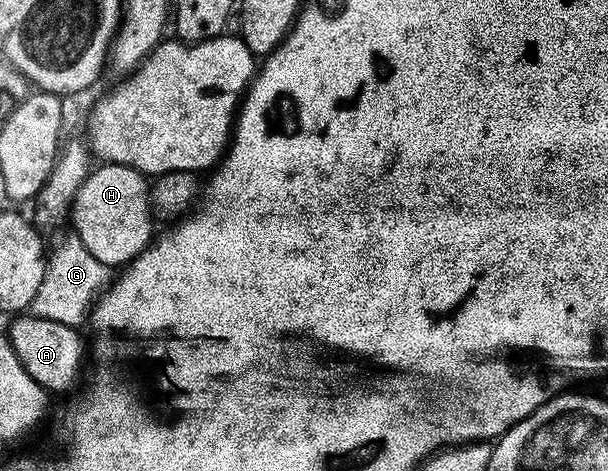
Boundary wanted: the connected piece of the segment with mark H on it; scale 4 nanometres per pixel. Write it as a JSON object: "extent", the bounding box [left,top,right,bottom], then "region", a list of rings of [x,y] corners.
{"extent":[75,163,155,266],"region":[[[102,163],[97,167],[79,186],[75,201],[75,233],[99,262],[121,266],[132,260],[154,235],[155,217],[153,207],[149,205],[151,184],[142,173],[122,164]]]}

